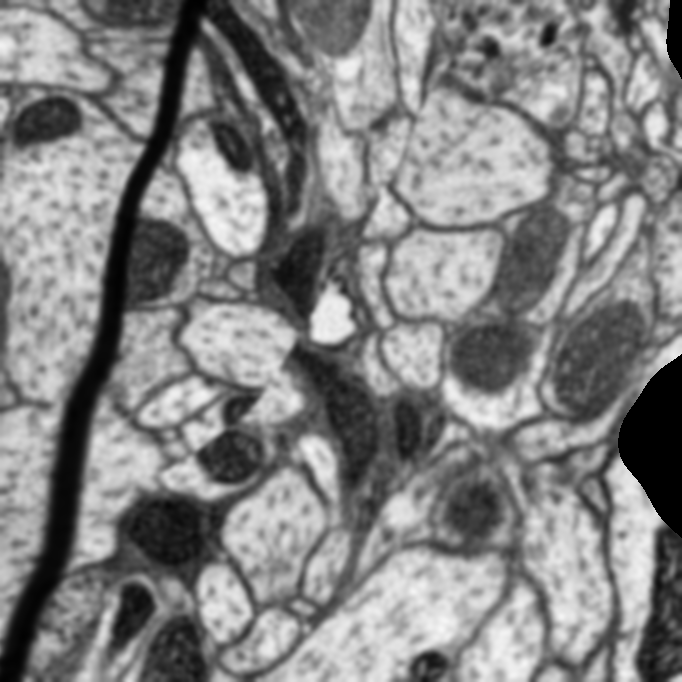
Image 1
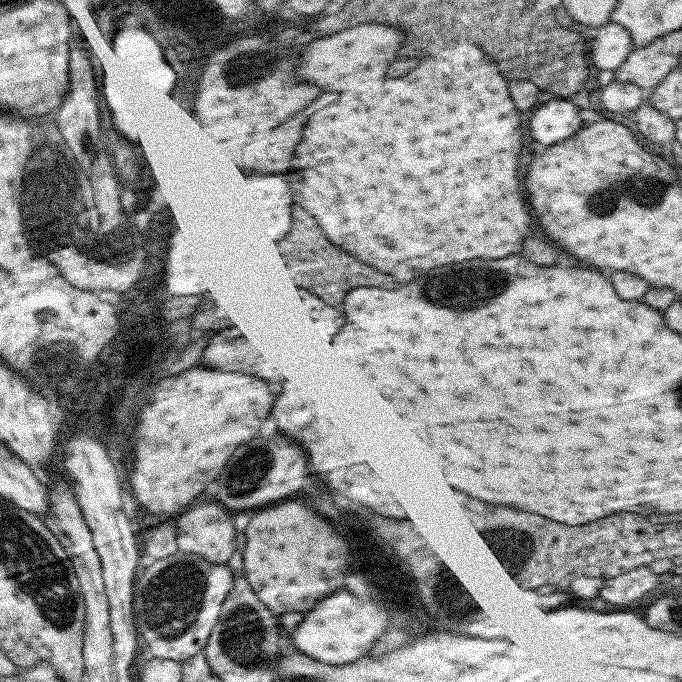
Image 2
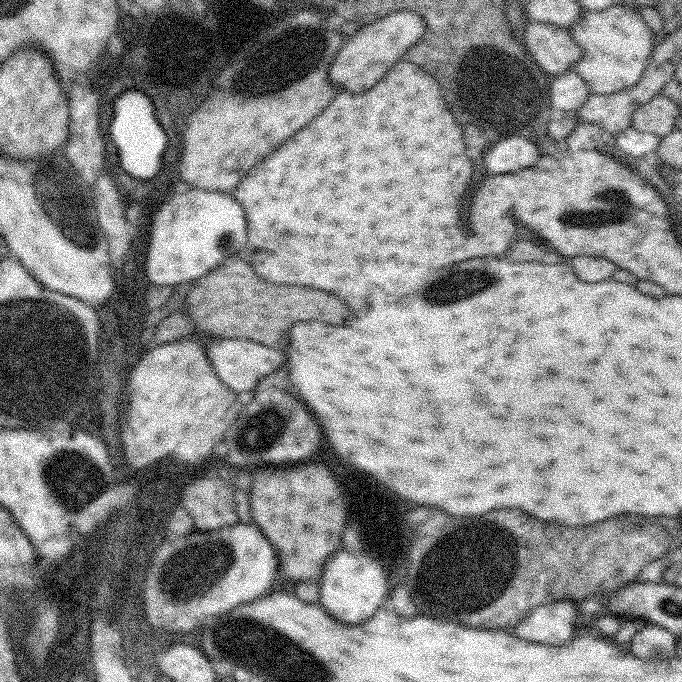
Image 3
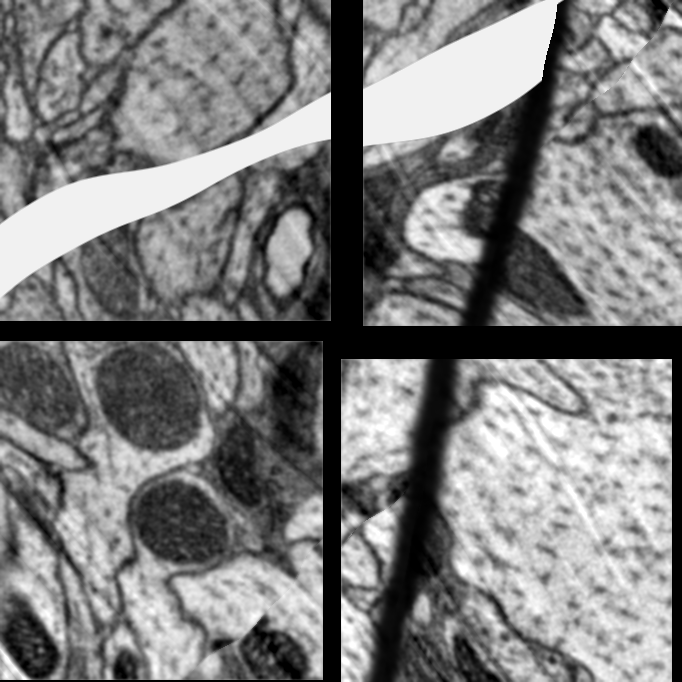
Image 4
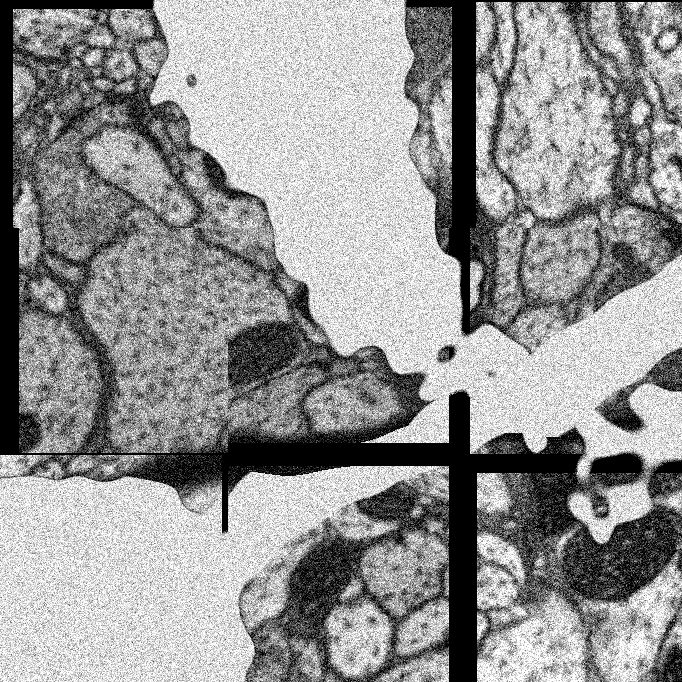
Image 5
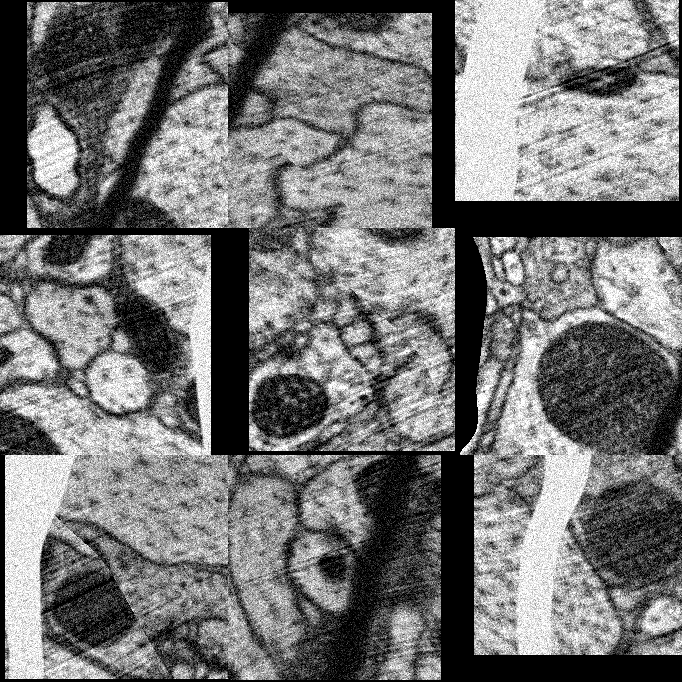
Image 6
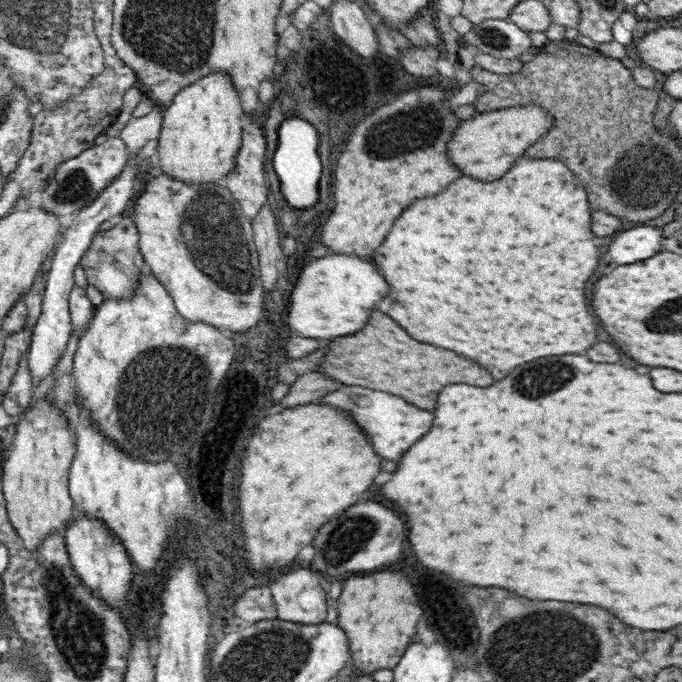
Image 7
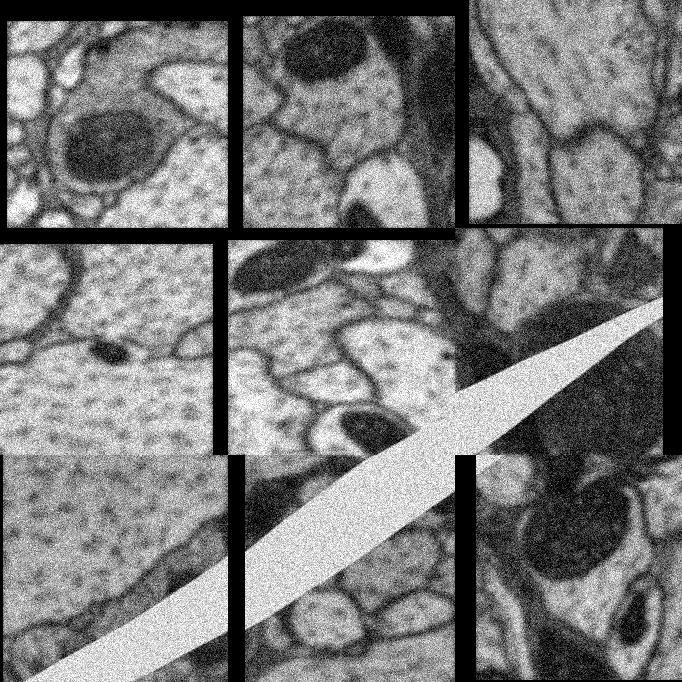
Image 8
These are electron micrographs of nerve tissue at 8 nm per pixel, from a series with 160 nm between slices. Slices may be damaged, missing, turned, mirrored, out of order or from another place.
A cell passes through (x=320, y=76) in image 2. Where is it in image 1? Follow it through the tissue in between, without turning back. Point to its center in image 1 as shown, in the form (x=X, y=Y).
(x=15, y=45)

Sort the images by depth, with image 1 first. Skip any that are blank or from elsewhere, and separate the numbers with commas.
1, 4, 5, 8, 6, 3, 7, 2

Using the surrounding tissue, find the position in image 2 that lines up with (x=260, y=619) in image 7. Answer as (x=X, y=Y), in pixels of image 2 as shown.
(x=176, y=552)

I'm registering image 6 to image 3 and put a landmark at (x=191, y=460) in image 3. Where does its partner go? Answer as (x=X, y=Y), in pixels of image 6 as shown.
(x=432, y=487)

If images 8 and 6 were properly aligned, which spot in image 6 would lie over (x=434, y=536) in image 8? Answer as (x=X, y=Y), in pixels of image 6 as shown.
(x=39, y=274)

